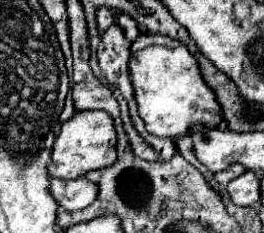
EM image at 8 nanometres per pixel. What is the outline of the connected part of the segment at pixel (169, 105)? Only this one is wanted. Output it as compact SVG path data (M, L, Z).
M140 34L130 48L130 80L134 98L138 102L138 114L146 122L146 130L160 138L174 138L188 134L190 126L204 124L216 128L222 122L220 106L214 92L200 76L198 62L188 48L178 40L162 34Z

